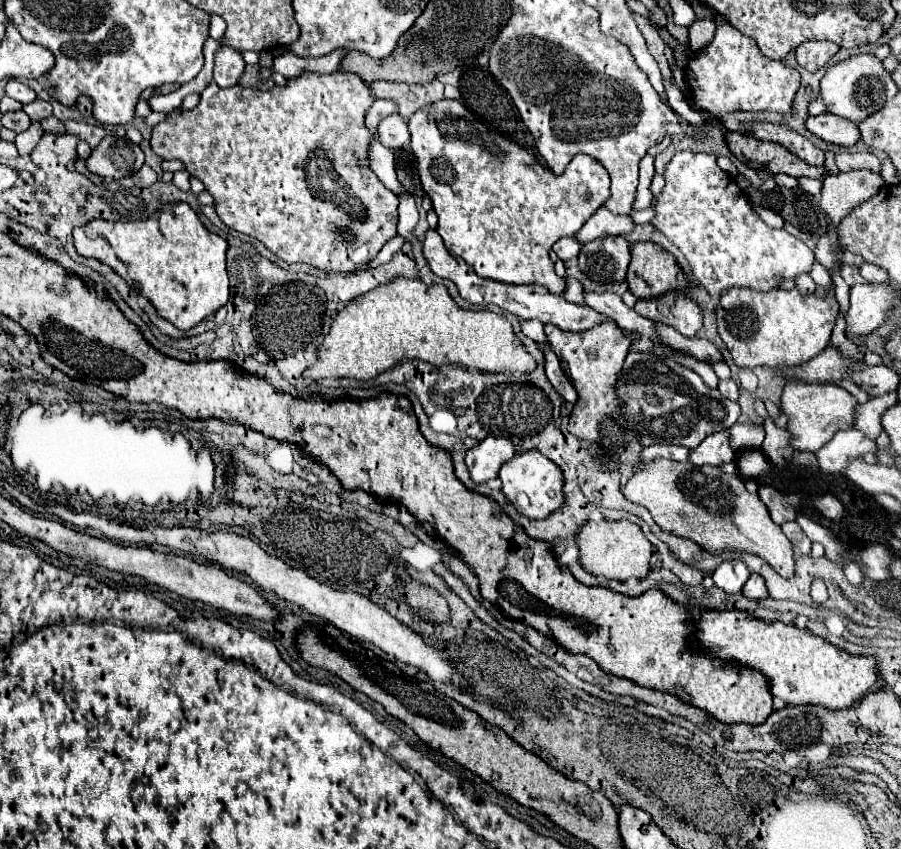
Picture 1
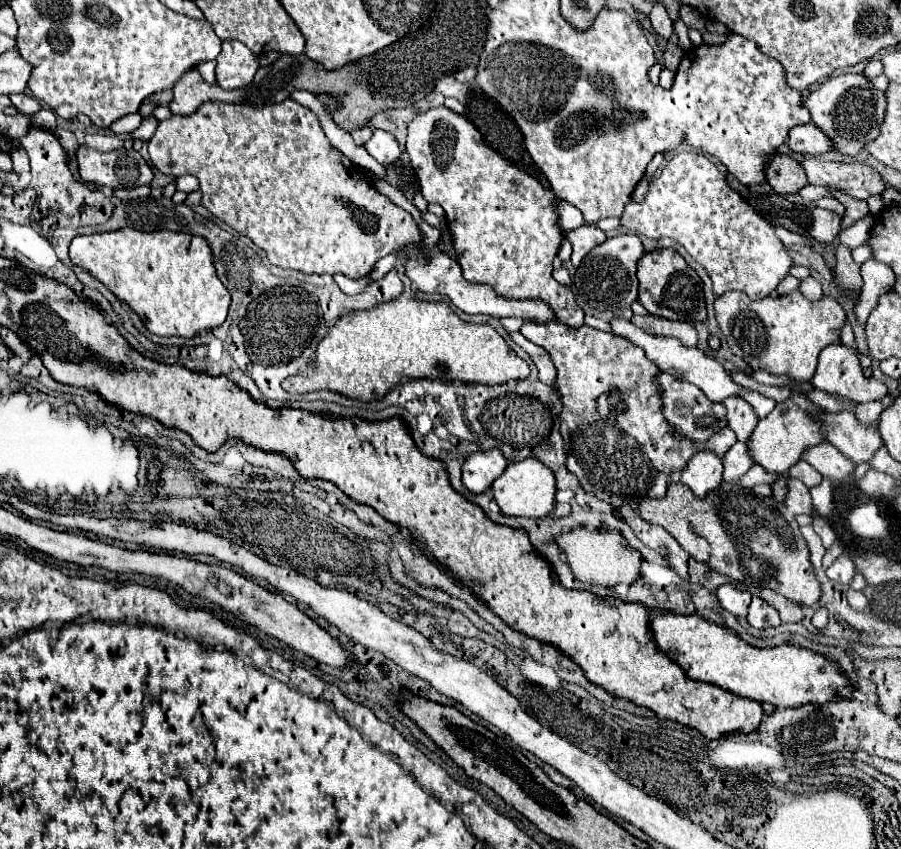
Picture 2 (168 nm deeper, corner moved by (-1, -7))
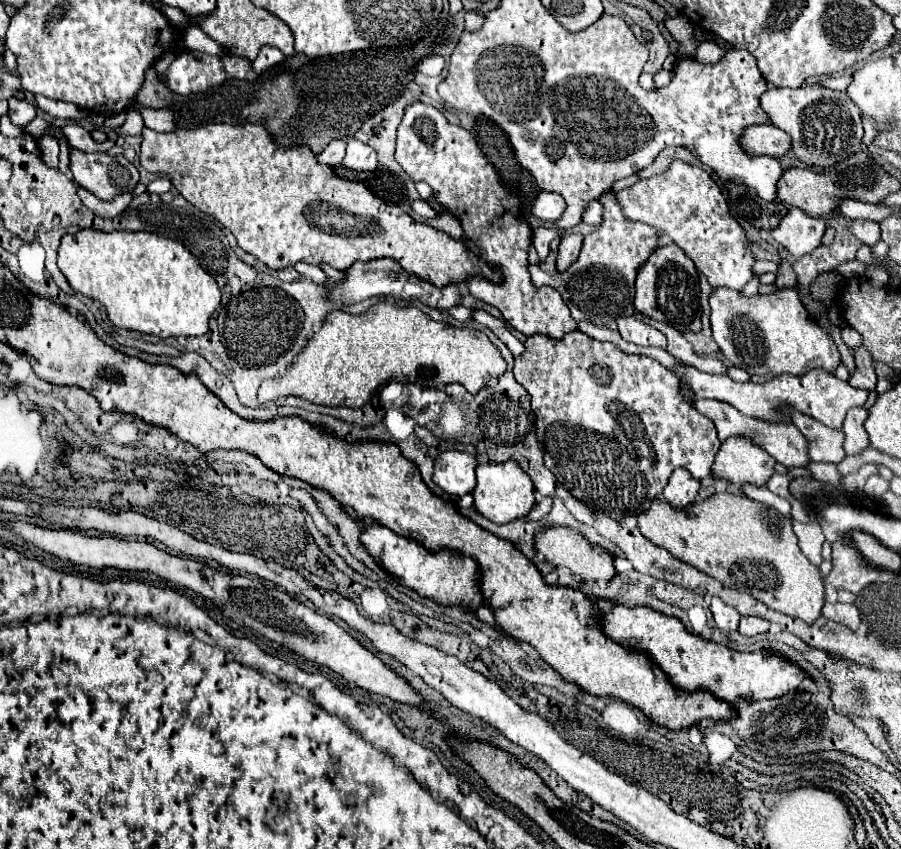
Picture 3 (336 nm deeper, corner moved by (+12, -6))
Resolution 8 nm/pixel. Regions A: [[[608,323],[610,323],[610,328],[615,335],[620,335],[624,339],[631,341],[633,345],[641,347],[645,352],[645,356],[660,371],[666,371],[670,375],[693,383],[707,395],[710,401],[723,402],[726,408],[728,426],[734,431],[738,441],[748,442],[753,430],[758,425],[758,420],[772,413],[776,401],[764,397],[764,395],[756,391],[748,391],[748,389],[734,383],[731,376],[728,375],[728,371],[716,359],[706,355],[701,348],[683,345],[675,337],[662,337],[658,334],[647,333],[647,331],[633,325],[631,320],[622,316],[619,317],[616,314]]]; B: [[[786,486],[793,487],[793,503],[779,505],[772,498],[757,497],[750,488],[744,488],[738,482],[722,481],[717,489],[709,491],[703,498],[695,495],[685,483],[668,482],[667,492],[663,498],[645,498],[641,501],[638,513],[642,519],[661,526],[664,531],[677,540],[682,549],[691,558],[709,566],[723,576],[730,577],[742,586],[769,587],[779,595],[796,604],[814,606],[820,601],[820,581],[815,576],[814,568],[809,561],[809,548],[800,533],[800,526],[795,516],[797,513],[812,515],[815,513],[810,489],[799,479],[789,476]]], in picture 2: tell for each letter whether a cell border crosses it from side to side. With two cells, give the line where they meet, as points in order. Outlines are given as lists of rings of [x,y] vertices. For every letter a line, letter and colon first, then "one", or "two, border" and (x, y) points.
A: two, border (721, 401), (727, 396), (736, 394), (752, 407), (759, 418)
B: one

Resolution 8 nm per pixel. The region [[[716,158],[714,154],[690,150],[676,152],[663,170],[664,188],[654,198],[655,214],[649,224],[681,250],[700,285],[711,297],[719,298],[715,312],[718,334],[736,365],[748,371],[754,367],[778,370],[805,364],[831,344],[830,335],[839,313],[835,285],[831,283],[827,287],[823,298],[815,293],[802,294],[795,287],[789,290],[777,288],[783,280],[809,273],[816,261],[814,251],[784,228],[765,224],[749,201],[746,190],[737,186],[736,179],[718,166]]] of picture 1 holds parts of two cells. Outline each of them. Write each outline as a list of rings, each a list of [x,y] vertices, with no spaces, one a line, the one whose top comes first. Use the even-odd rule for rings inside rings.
[[[690,150],[676,152],[663,170],[664,188],[654,198],[655,214],[649,224],[660,230],[681,250],[690,263],[695,278],[713,298],[735,287],[768,292],[778,287],[783,280],[809,273],[816,261],[814,251],[784,228],[772,228],[765,224],[749,201],[746,190],[737,186],[736,179],[728,176],[718,166],[716,158],[714,154]]]
[[[833,283],[827,287],[826,295],[823,298],[819,298],[815,293],[802,294],[795,287],[789,290],[776,287],[768,292],[735,287],[725,290],[718,298],[718,307],[715,312],[718,334],[726,344],[734,363],[744,371],[754,367],[769,367],[769,369],[778,370],[779,368],[800,366],[815,358],[831,344],[830,335],[839,313],[839,303],[835,296]]]

